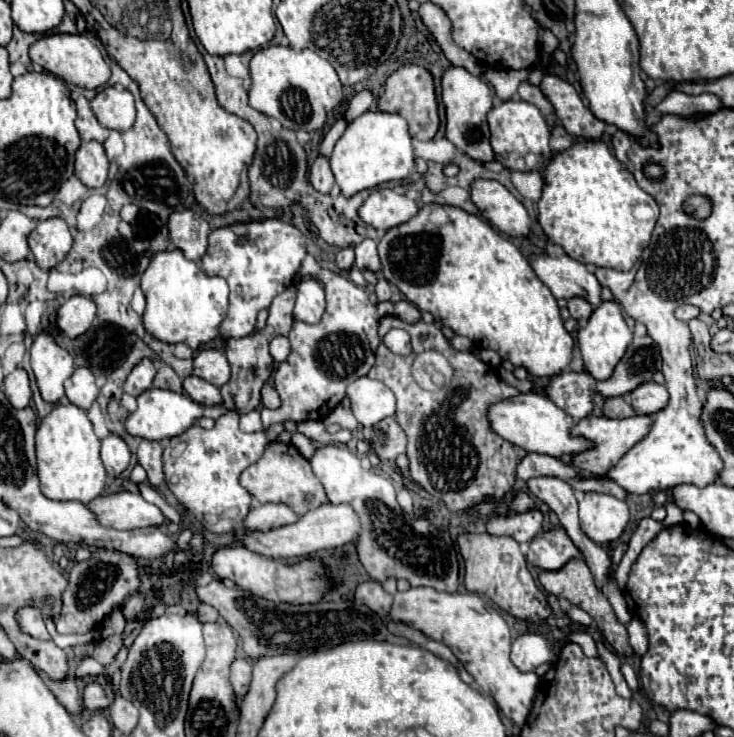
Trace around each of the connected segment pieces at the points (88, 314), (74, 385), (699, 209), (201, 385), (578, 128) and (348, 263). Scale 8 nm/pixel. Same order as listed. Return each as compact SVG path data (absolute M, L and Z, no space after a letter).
M71 296L57 310L57 326L69 338L77 338L83 332L87 332L93 324L93 318L95 302L87 296Z
M85 366L75 368L75 372L65 382L65 396L69 398L69 402L83 410L89 410L89 406L97 400L97 394L99 388L95 384L95 376Z
M699 196L699 198L689 198L689 200L685 202L685 210L687 210L689 214L695 214L697 218L707 218L707 214L711 212L711 202L709 202L707 198L703 198L703 196Z
M187 378L183 380L183 388L185 392L201 406L217 406L217 404L223 404L223 398L221 398L221 392L217 386L209 384L209 382L203 382L201 378Z
M545 74L539 88L545 98L553 104L557 120L569 134L593 140L601 138L605 124L591 114L591 110L579 98L577 90L567 80L555 74Z
M347 246L347 248L341 248L337 252L337 266L343 268L343 270L351 270L355 262L355 254L353 254L353 246Z

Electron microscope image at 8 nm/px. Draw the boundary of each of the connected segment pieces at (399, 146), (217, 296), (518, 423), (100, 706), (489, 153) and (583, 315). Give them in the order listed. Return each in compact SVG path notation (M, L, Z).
M365 112L353 124L349 124L343 136L337 140L335 150L329 158L335 182L345 198L353 194L375 188L383 182L403 180L415 168L415 154L411 146L411 136L407 132L407 122L399 114L387 112Z
M181 250L157 252L141 278L141 290L147 298L143 326L153 338L167 344L183 342L199 350L203 344L215 340L227 316L229 286L225 278L205 274L193 260L187 260Z
M527 392L527 394L517 394L513 398L499 400L489 406L487 410L489 418L489 428L505 438L507 442L527 450L527 452L537 452L537 454L549 454L559 458L561 462L569 464L573 454L579 454L593 444L585 438L571 438L569 430L573 426L573 418L567 416L563 410L559 410L547 396L539 392Z
M89 682L83 688L83 708L87 712L103 712L111 706L111 698L105 690L105 686L97 684L97 682Z
M449 66L443 72L441 102L445 104L445 120L447 120L445 136L461 152L481 162L493 160L493 150L489 144L489 126L487 126L487 112L491 110L491 100L493 100L491 86L485 82L485 78L473 76L461 66Z
M581 296L569 298L567 306L569 306L569 312L571 312L571 318L575 318L579 322L579 326L583 326L587 322L587 318L591 316L591 312L593 312L593 306Z

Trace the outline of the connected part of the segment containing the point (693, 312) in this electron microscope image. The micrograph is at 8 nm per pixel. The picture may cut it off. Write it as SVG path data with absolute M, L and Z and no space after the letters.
M683 304L683 306L679 306L679 310L675 310L675 316L679 318L679 320L683 320L683 322L687 322L687 320L691 320L691 318L697 318L699 316L699 308L697 306L691 306L691 304Z

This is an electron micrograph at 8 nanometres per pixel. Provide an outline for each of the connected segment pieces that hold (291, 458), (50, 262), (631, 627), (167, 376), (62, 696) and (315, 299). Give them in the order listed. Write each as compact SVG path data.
M271 442L263 454L263 458L255 464L251 464L241 474L241 486L251 492L253 498L257 498L261 504L265 502L281 502L287 504L297 516L307 514L309 510L321 506L327 502L327 494L321 486L321 482L311 474L309 462L297 452L293 444L283 442Z
M61 218L41 220L29 234L29 248L35 254L35 262L43 270L55 268L71 250L73 236L69 226Z
M633 618L627 624L627 632L629 632L629 642L633 646L633 650L643 656L647 652L647 628L639 618Z
M163 366L155 380L153 380L153 388L165 388L165 390L173 390L173 392L183 392L181 388L181 378L175 374L175 370L171 366Z
M37 670L37 674L43 678L43 682L47 684L47 688L55 694L55 698L71 712L71 714L77 714L81 712L81 694L77 690L77 684L75 684L75 674L73 676L65 676L61 680L53 680L49 678L43 670Z
M307 278L297 286L297 302L295 302L295 318L315 324L325 312L325 292L323 284L315 278Z

